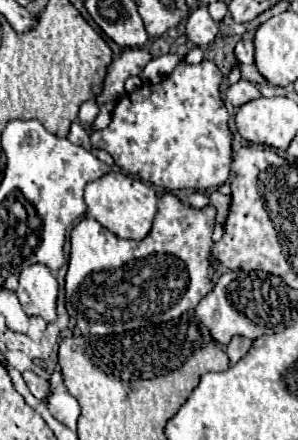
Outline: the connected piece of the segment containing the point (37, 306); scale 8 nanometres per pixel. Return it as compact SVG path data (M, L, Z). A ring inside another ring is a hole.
M30 265L20 273L20 285L16 295L24 307L24 311L32 315L40 315L46 321L56 319L56 299L60 293L60 285L46 265Z

